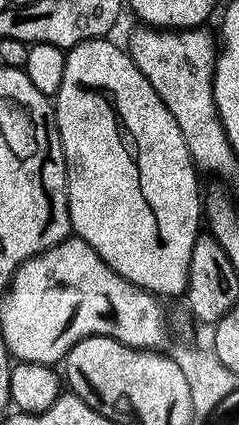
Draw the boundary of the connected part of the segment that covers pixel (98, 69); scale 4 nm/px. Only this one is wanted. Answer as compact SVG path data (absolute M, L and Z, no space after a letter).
M109 38L85 40L65 52L66 64L64 65L63 81L57 94L53 96L54 119L58 124L59 137L62 140L62 149L66 158L66 192L69 195L69 216L73 234L83 239L91 249L107 263L112 270L119 275L141 287L155 296L178 295L186 290L188 281L188 269L194 242L200 234L200 216L204 211L204 203L198 199L198 178L194 160L190 157L190 150L184 141L184 133L180 133L180 125L172 117L172 113L164 105L162 98L152 89L148 77L140 73L140 69L134 64L125 50L122 51L114 43L109 43Z

